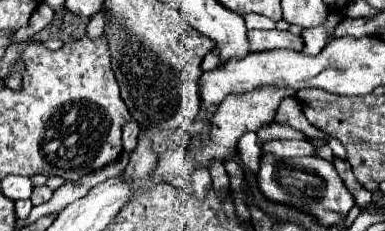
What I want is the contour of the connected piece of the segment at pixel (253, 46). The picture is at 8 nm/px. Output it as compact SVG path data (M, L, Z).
M250 30L250 50L252 52L266 52L276 48L286 50L302 50L302 38L282 32L282 30Z

